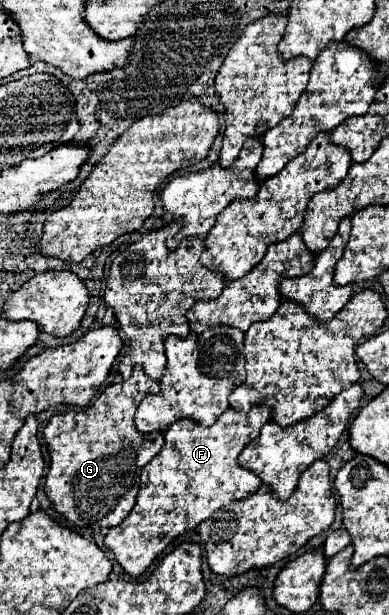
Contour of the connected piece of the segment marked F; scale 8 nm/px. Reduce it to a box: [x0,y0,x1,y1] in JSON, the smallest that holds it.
[105,405,271,577]

